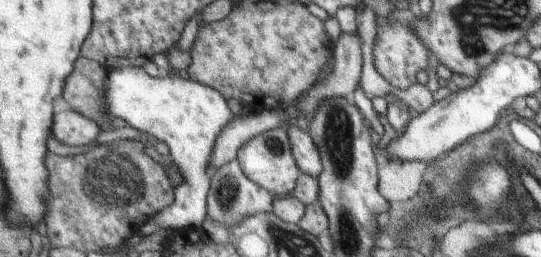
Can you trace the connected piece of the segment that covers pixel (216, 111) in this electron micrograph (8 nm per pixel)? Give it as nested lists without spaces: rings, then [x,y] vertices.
[[[121,66],[109,70],[105,94],[110,117],[120,117],[138,131],[149,133],[168,144],[168,157],[181,177],[181,182],[174,187],[172,203],[146,223],[137,238],[160,228],[199,229],[205,219],[206,191],[210,191],[210,155],[213,155],[217,136],[234,117],[224,96],[210,86],[191,78],[168,75],[168,72],[151,77],[142,66]]]

